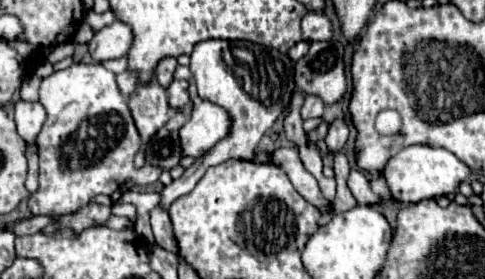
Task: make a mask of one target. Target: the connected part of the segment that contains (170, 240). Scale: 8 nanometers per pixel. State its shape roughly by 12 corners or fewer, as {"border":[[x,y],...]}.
{"border":[[154,208],[156,244],[178,252],[168,212]]}

